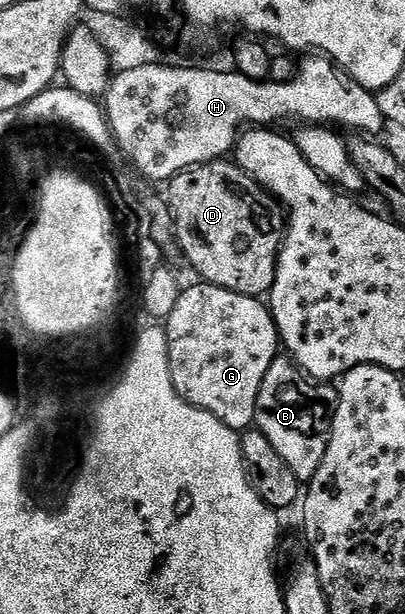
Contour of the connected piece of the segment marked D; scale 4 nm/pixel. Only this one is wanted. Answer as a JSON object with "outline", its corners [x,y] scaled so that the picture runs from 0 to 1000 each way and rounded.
{"outline":[[[531,262],[469,272],[417,293],[415,305],[415,336],[435,365],[435,389],[459,407],[486,453],[526,467],[551,467],[595,480],[654,482],[677,461],[686,414],[711,375],[711,352],[686,326],[578,262]]]}

